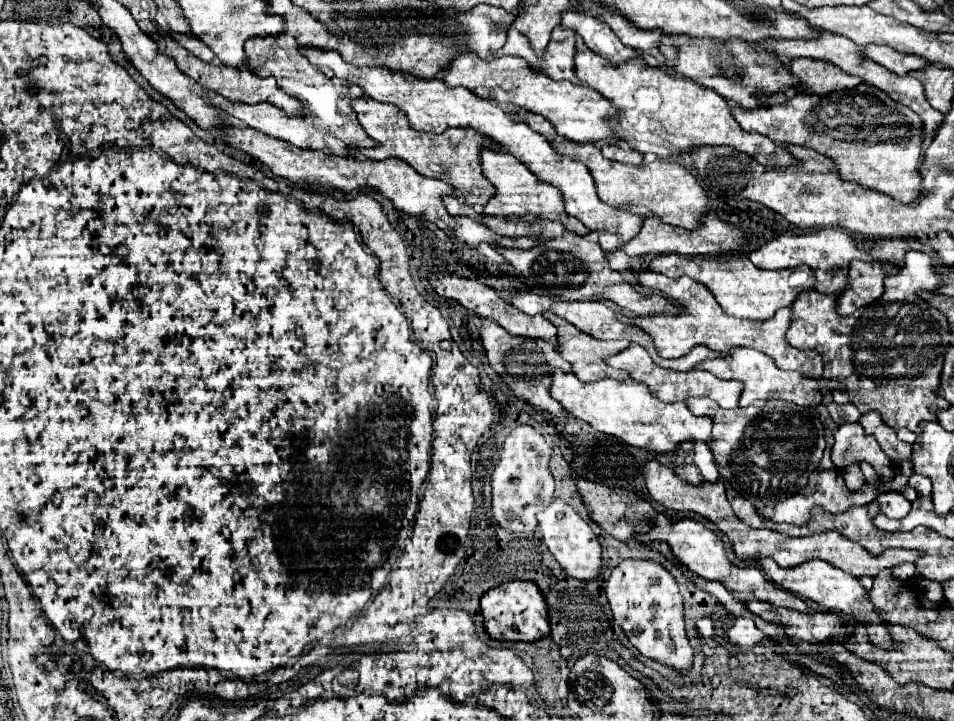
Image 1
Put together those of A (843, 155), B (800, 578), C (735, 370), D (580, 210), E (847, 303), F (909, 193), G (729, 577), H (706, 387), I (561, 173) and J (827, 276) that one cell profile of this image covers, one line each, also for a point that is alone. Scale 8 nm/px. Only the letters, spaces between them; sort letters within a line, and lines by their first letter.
A F
B
C
D I
E
G
H
J

